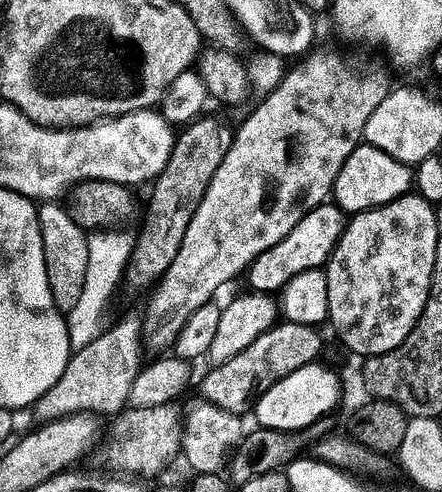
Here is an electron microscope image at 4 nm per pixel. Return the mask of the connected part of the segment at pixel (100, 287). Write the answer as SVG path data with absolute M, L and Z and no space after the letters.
M122 229L98 231L90 235L88 251L87 280L84 283L83 296L75 309L67 312L69 325L70 348L80 351L102 335L106 324L106 313L120 287L125 280L126 270L135 247L135 236L122 232Z

